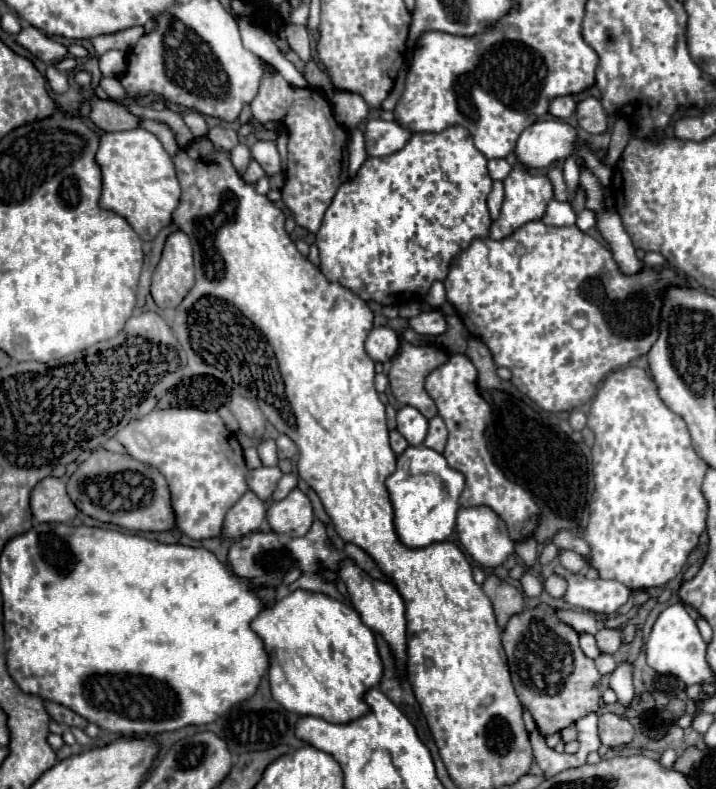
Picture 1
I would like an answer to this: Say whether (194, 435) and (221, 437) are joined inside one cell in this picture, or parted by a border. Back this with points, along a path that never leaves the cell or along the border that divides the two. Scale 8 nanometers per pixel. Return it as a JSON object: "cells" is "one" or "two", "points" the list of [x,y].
{"cells":"one","points":[[204,438]]}

